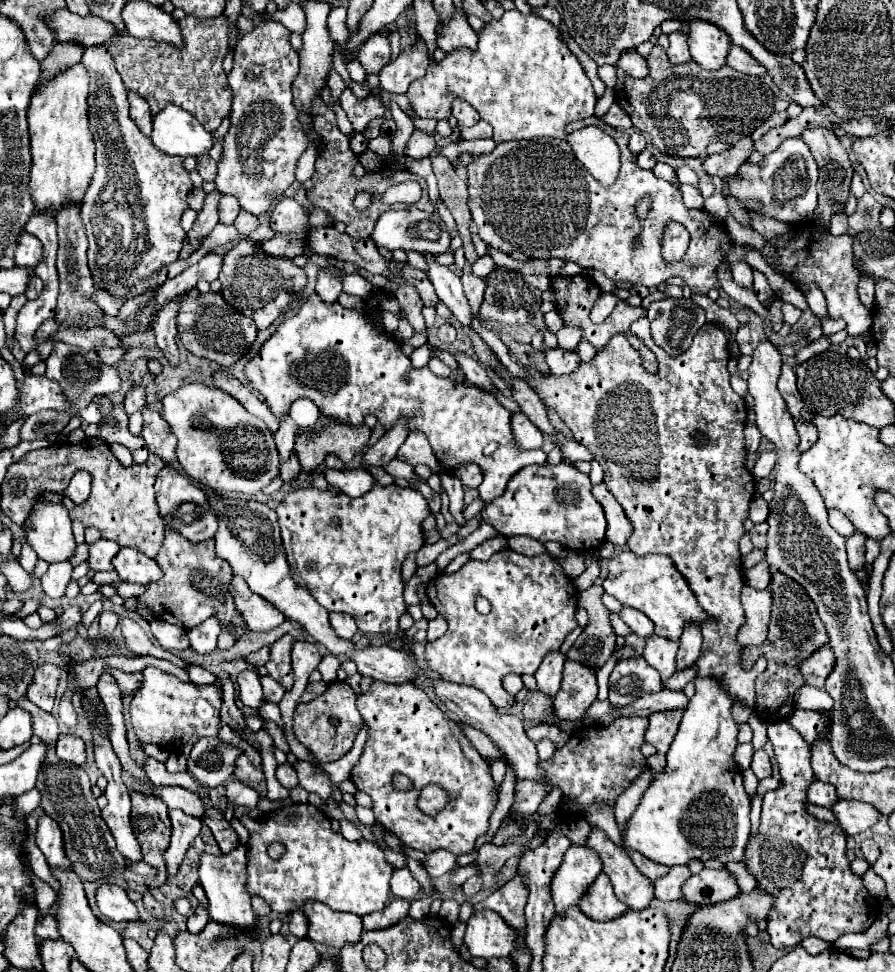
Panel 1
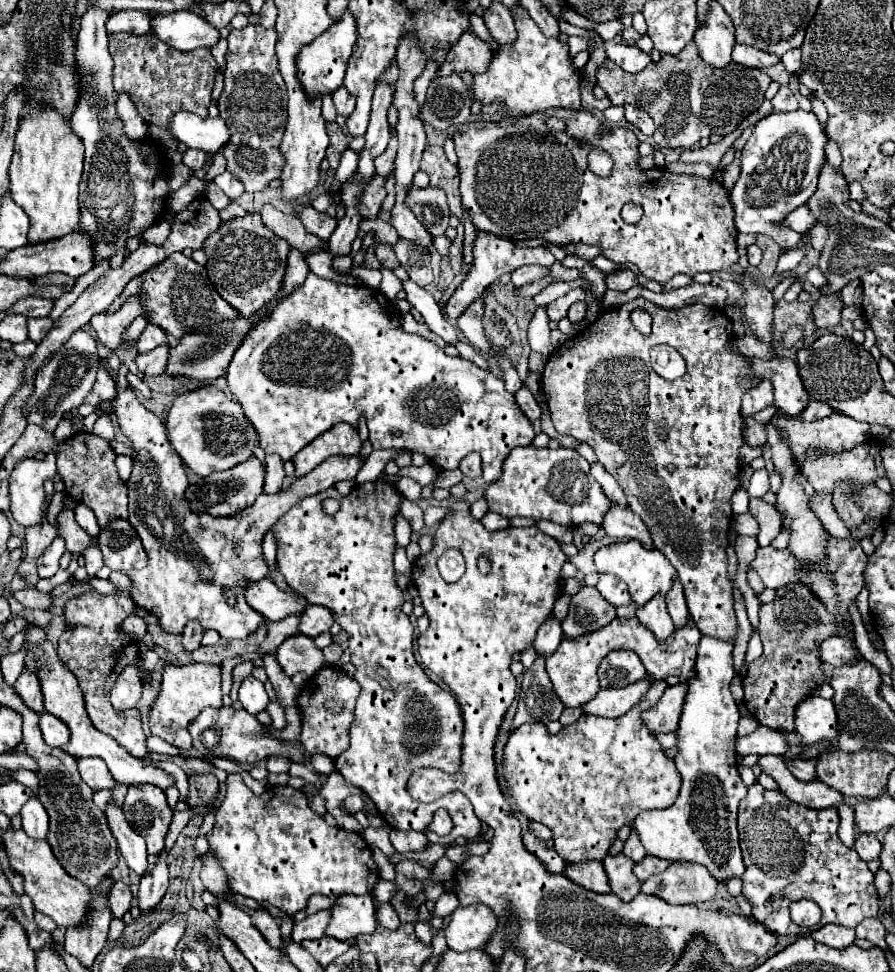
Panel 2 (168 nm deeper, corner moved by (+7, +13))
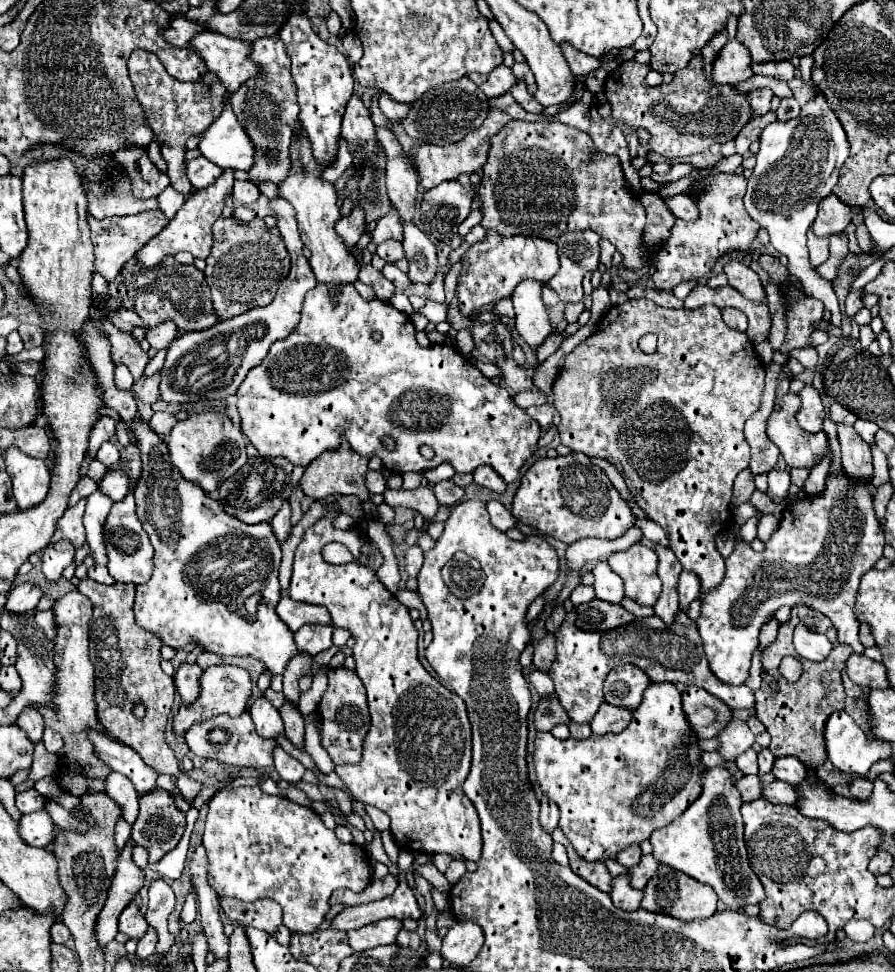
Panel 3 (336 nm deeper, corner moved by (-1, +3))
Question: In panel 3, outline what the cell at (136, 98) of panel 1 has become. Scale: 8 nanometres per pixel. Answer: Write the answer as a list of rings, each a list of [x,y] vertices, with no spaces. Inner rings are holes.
[[[129,145],[129,149],[119,149],[115,153],[115,159],[121,161],[121,165],[125,165],[123,169],[129,173],[133,181],[133,191],[139,199],[157,197],[169,185],[167,173],[159,171],[151,163],[151,159],[145,153],[145,147]]]

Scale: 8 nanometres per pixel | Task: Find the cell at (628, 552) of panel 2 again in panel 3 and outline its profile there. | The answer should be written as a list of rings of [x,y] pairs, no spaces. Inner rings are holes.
[[[635,543],[623,553],[609,555],[607,563],[623,579],[627,597],[639,605],[653,607],[661,595],[661,579],[657,577],[657,555],[653,549]]]

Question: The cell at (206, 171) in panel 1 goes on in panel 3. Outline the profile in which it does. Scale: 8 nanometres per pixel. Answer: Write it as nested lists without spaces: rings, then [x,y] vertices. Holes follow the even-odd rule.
[[[203,155],[197,157],[197,159],[187,161],[187,177],[189,177],[191,185],[197,187],[197,189],[209,187],[213,181],[217,181],[217,177],[221,173],[223,171],[217,165],[213,165],[209,159],[205,159]]]

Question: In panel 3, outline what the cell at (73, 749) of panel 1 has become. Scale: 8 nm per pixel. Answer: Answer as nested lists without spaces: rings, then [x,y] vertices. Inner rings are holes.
[[[45,727],[45,733],[43,733],[43,743],[45,743],[45,747],[47,747],[47,751],[49,753],[59,753],[61,749],[63,749],[63,737],[61,735],[57,735],[55,731],[51,731],[49,727]]]

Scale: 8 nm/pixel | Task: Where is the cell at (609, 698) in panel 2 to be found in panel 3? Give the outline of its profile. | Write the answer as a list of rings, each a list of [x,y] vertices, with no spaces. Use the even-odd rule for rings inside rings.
[[[601,703],[599,711],[591,719],[591,729],[595,735],[605,735],[605,733],[619,733],[631,723],[633,711],[631,709],[621,709],[609,703]]]

